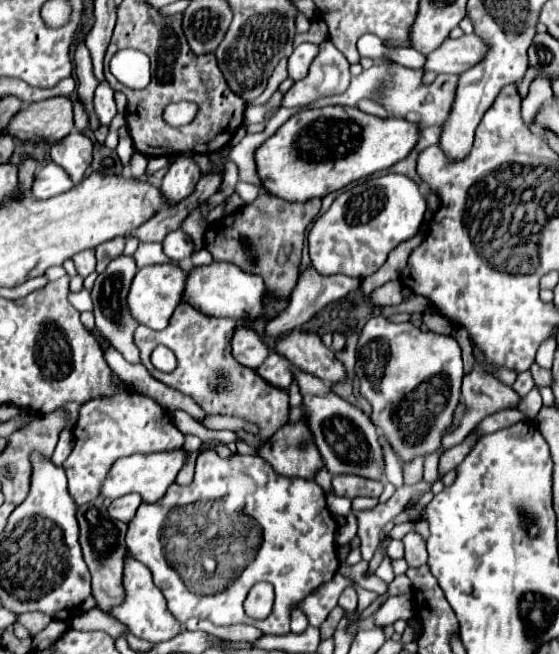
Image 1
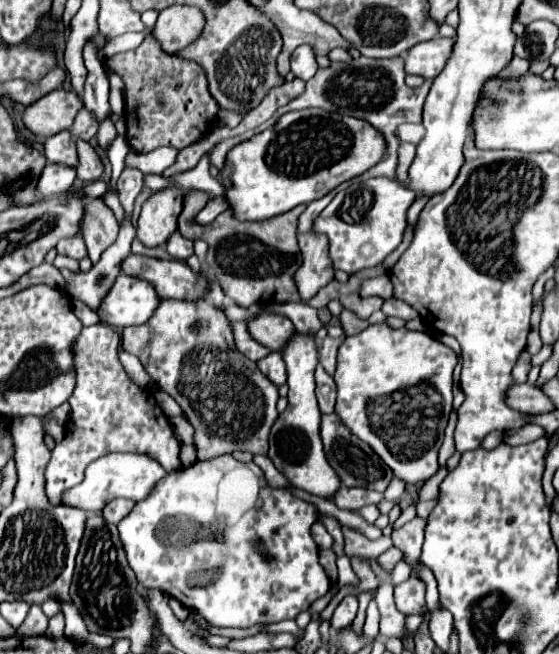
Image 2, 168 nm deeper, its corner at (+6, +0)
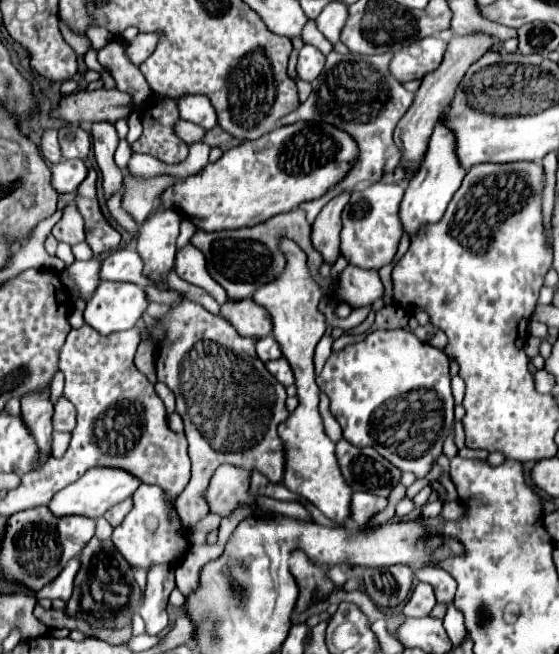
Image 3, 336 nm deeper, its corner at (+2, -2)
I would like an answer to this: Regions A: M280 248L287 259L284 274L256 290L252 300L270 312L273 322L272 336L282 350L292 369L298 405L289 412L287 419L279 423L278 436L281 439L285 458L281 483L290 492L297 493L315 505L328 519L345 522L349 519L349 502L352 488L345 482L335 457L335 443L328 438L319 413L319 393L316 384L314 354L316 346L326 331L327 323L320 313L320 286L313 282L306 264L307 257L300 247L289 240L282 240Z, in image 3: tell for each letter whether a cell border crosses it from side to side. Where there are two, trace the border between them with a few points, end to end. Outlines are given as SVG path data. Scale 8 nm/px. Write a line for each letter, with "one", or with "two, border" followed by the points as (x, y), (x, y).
A: one

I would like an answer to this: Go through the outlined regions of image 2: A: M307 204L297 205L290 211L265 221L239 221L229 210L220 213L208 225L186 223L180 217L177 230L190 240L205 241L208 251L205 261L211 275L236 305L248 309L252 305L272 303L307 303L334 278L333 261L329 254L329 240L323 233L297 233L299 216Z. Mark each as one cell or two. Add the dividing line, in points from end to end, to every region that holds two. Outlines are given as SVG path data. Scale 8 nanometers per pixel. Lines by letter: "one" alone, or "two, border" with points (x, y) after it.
A: two, border (297, 233), (296, 241), (301, 261), (292, 279), (295, 282), (296, 291), (301, 300)

